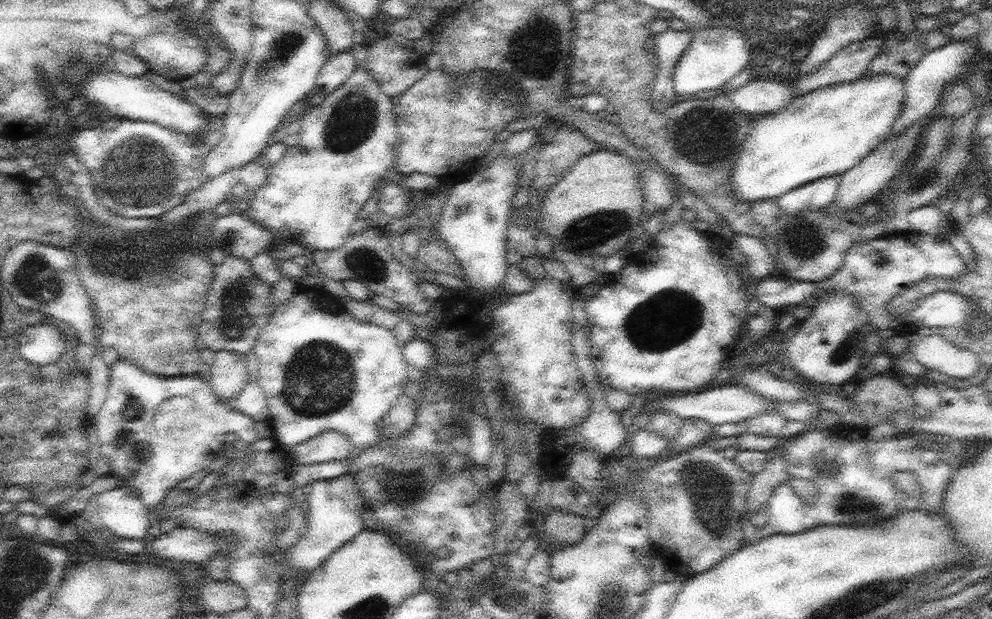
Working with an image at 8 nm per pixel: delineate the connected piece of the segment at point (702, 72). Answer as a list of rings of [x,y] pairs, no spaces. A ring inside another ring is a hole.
[[[726,26],[706,27],[700,30],[692,30],[693,39],[689,49],[682,55],[675,70],[674,88],[677,94],[711,94],[715,90],[724,90],[724,85],[740,74],[742,70],[753,64],[753,53],[750,52],[750,42],[740,28]]]

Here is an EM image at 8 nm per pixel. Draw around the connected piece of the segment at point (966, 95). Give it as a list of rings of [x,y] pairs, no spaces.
[[[959,81],[950,85],[941,96],[938,111],[950,118],[962,118],[976,105],[976,96],[970,84]]]

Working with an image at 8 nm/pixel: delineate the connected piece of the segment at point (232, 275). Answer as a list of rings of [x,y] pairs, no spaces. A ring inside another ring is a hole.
[[[232,254],[226,257],[224,263],[216,267],[203,312],[204,318],[200,323],[199,334],[208,349],[215,354],[220,350],[243,355],[253,352],[260,332],[276,308],[276,304],[270,301],[272,288],[254,275],[252,261],[236,259]]]

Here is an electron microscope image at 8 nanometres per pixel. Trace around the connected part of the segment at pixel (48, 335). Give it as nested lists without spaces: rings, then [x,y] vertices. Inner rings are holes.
[[[37,323],[29,326],[20,336],[18,353],[38,366],[54,365],[66,351],[66,336],[55,324]]]

